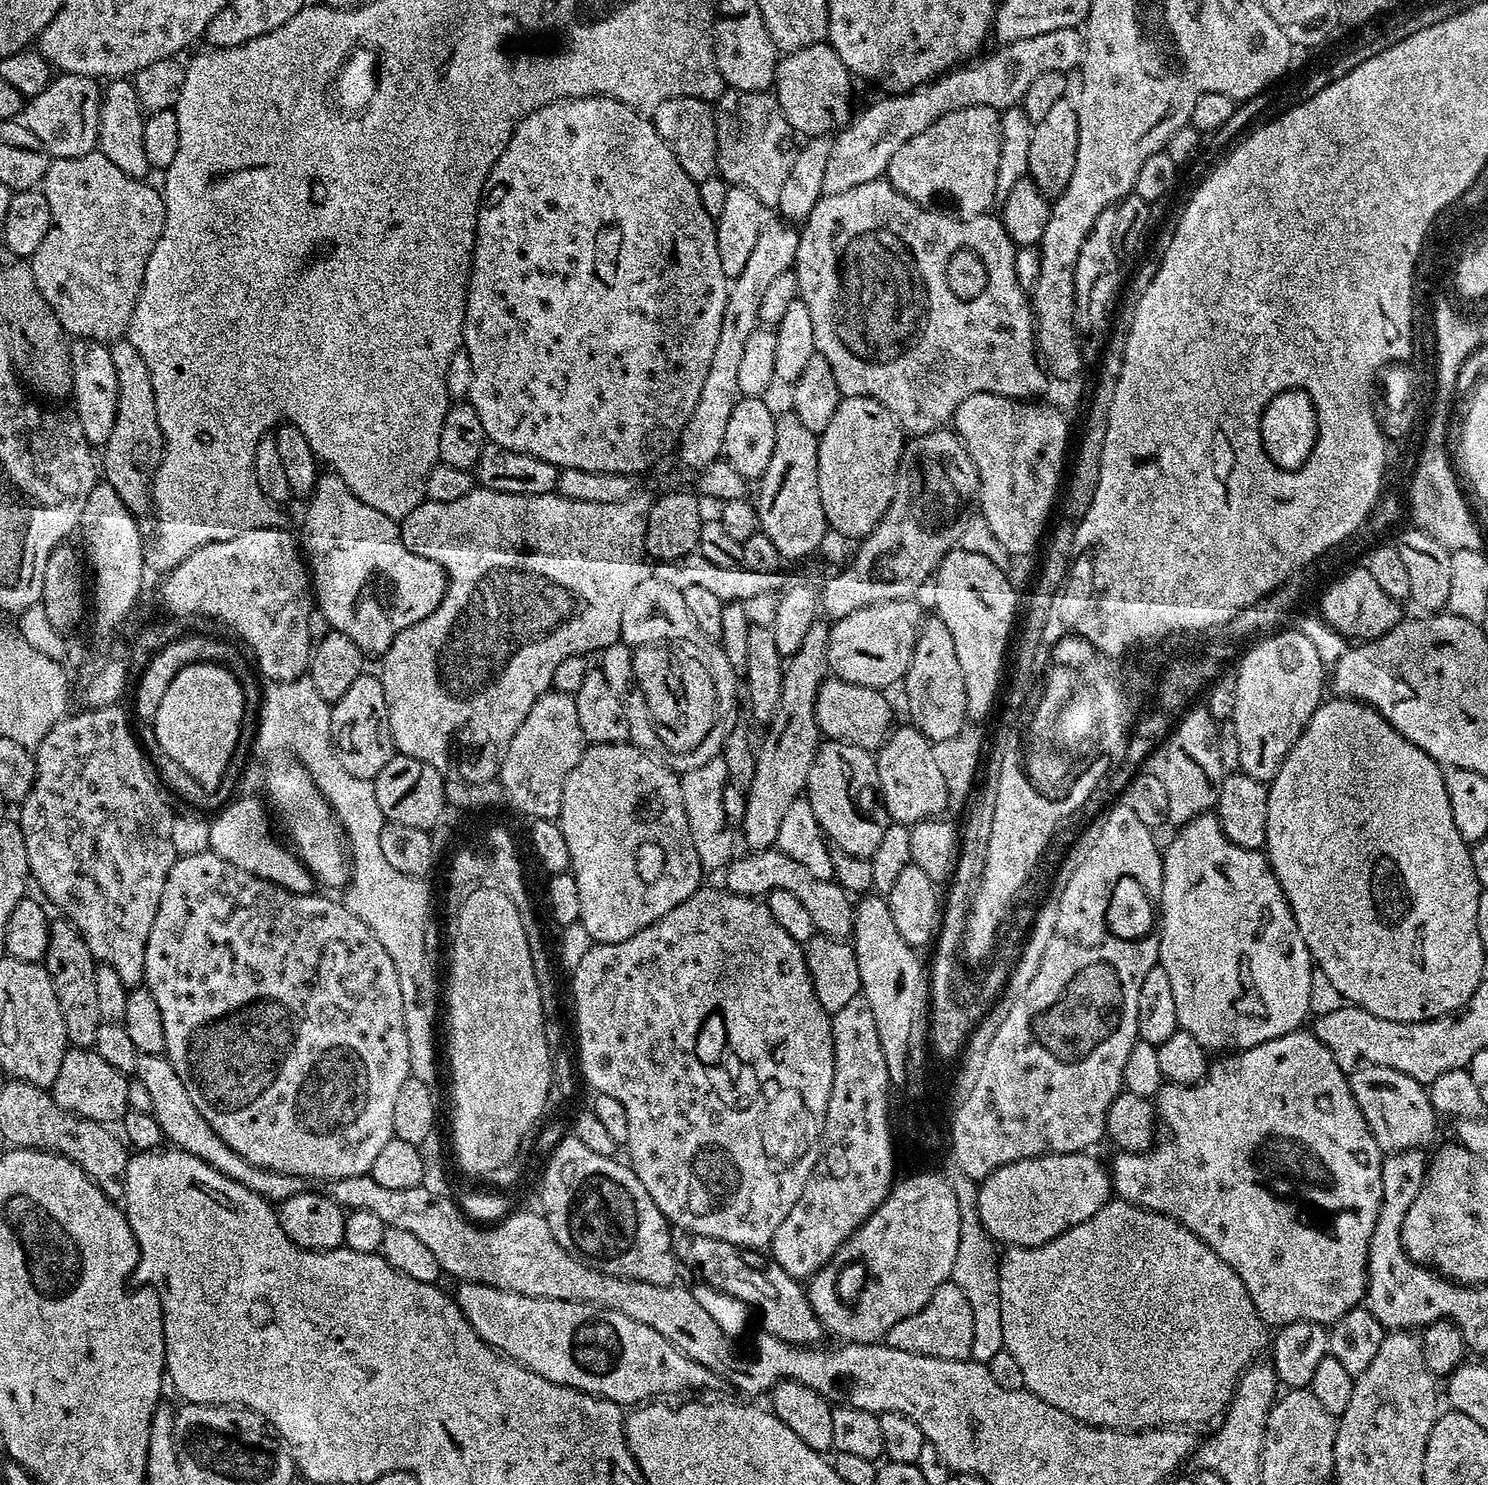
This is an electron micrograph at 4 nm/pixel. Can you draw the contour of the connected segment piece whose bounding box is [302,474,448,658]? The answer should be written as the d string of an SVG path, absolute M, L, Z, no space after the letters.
M320 475L316 490L307 504L302 548L314 585L315 603L322 614L326 614L329 629L346 634L369 657L383 657L384 652L390 650L394 638L398 638L406 626L414 626L414 622L422 622L422 618L438 610L448 590L448 575L438 562L422 554L414 554L414 550L402 542L399 523L382 514L382 510L366 506L366 502L359 500L350 486L346 486L342 477Z

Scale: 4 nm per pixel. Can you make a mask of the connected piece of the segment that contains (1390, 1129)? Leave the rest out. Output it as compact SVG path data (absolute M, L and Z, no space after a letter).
M1361 1062L1351 1069L1348 1084L1372 1131L1385 1153L1404 1152L1407 1148L1427 1149L1427 1144L1436 1136L1438 1113L1428 1097L1425 1085L1420 1084L1394 1066L1378 1066Z

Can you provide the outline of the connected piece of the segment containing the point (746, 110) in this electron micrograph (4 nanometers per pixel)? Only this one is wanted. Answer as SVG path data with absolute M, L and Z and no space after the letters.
M725 87L714 111L719 175L729 185L749 188L765 209L775 209L782 198L786 177L794 167L798 147L798 133L792 129L790 122L786 122L782 106L771 91L755 92Z

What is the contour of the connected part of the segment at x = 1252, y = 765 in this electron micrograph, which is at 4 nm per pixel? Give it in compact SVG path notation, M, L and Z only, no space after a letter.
M1299 630L1282 631L1257 639L1257 644L1239 657L1240 668L1235 669L1236 693L1230 725L1236 731L1238 768L1265 782L1276 777L1286 754L1290 754L1326 696L1326 663L1318 656L1314 642Z

